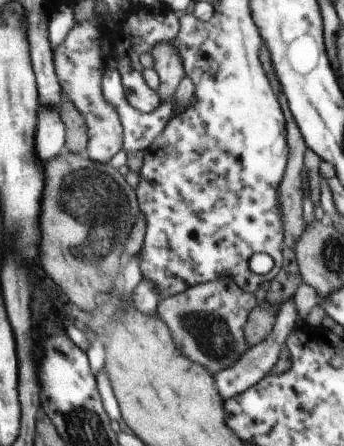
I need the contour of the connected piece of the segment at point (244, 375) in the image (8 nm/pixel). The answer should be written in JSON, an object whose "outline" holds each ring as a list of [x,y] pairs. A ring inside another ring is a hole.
{"outline":[[[292,298],[284,301],[279,305],[274,317],[273,327],[265,339],[246,349],[245,354],[238,357],[233,365],[213,374],[213,381],[216,383],[218,394],[221,395],[222,400],[244,392],[244,390],[256,384],[256,381],[259,381],[269,372],[270,368],[274,366],[276,358],[278,358],[278,352],[280,352],[282,344],[285,343],[287,334],[296,327],[295,324],[298,320],[300,320],[300,317],[296,312],[296,307],[294,306]]]}

